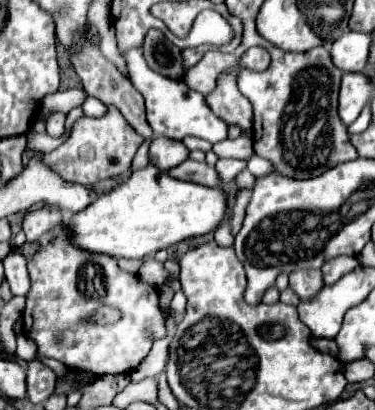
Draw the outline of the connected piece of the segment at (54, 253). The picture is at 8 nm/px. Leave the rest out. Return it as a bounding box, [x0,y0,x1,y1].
[23,227,167,375]

